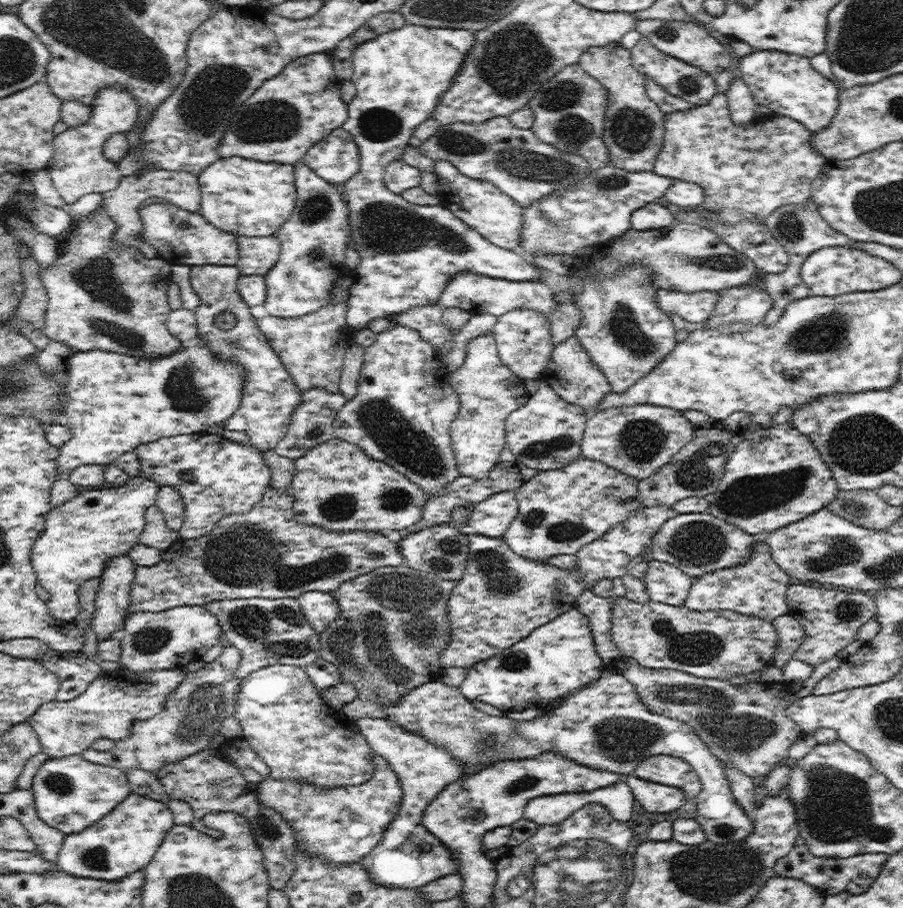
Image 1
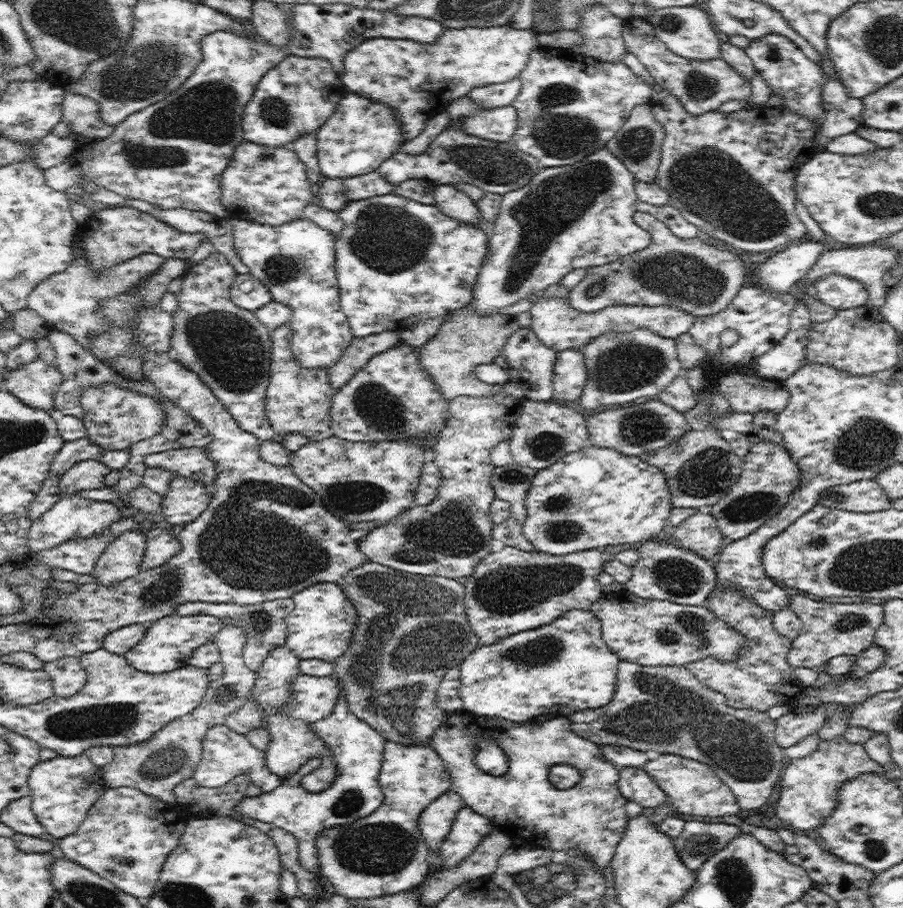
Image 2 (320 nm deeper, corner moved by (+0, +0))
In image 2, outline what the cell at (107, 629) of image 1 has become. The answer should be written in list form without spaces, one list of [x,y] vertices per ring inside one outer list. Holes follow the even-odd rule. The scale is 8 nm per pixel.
[[[132,529],[113,538],[98,558],[93,570],[98,583],[117,585],[139,572],[146,550],[146,537],[142,531]]]

